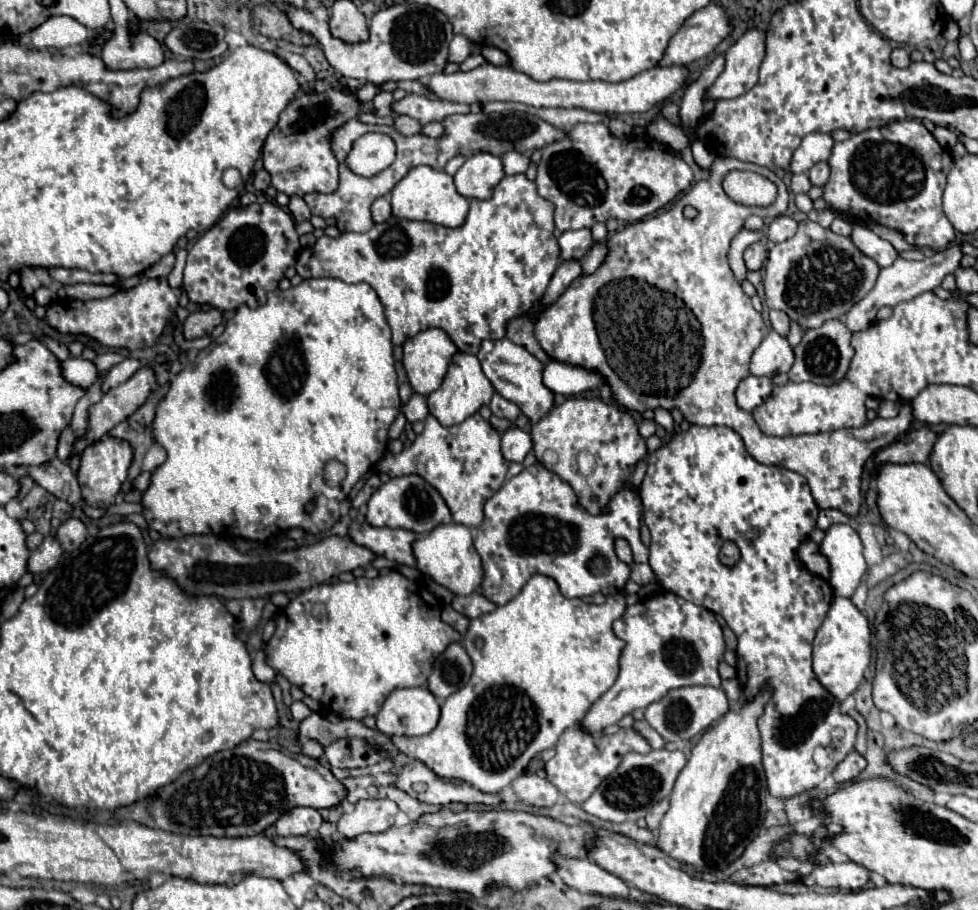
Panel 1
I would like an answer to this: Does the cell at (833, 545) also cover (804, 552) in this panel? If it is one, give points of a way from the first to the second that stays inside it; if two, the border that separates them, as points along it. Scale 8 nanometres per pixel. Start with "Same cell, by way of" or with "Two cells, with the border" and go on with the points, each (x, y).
Two cells, with the border (819, 542), (819, 551), (822, 551), (822, 554), (826, 556), (828, 562), (830, 563), (829, 581)

